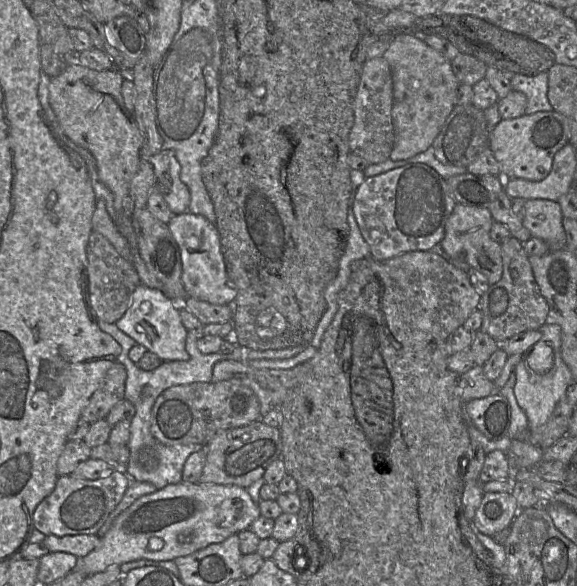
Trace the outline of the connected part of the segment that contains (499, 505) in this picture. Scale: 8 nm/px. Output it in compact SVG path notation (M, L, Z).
M485 492L472 519L472 525L482 534L494 536L510 526L519 509L511 493Z

